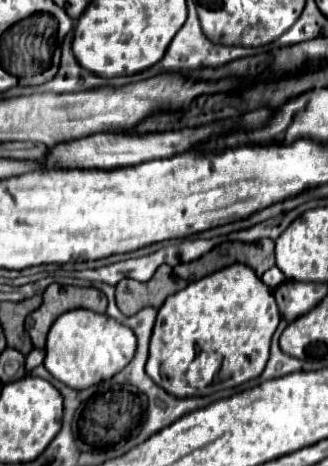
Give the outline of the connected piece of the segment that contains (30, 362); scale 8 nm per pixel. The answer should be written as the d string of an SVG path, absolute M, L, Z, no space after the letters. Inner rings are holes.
M34 348L28 356L26 356L26 372L32 372L36 366L40 366L44 362L44 348L38 350Z

